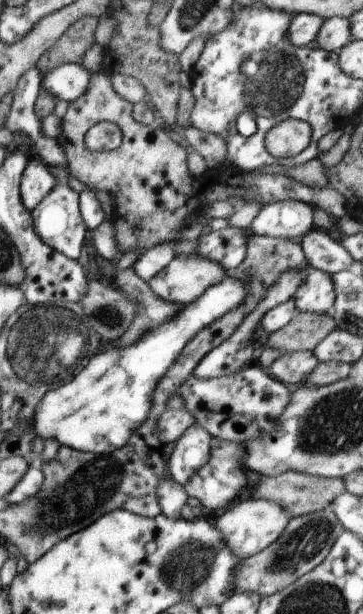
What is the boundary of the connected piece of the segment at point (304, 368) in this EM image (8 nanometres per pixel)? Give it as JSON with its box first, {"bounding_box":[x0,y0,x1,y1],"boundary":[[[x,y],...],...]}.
{"bounding_box":[269,351,318,385],"boundary":[[[311,351],[282,354],[269,368],[270,376],[282,384],[302,385],[318,363]]]}

